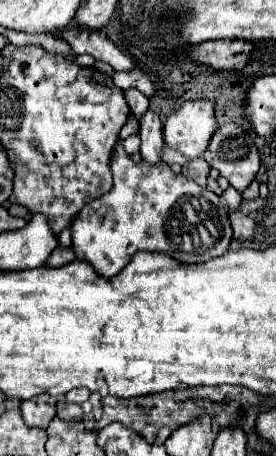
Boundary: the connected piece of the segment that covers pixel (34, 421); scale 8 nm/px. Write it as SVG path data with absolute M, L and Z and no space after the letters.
M34 396L22 402L22 418L32 428L46 428L56 416L56 398L54 396Z

